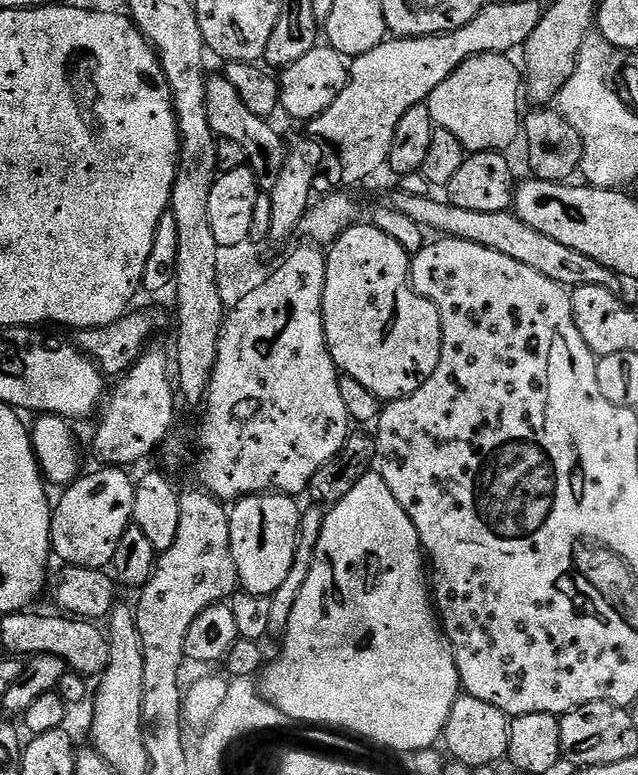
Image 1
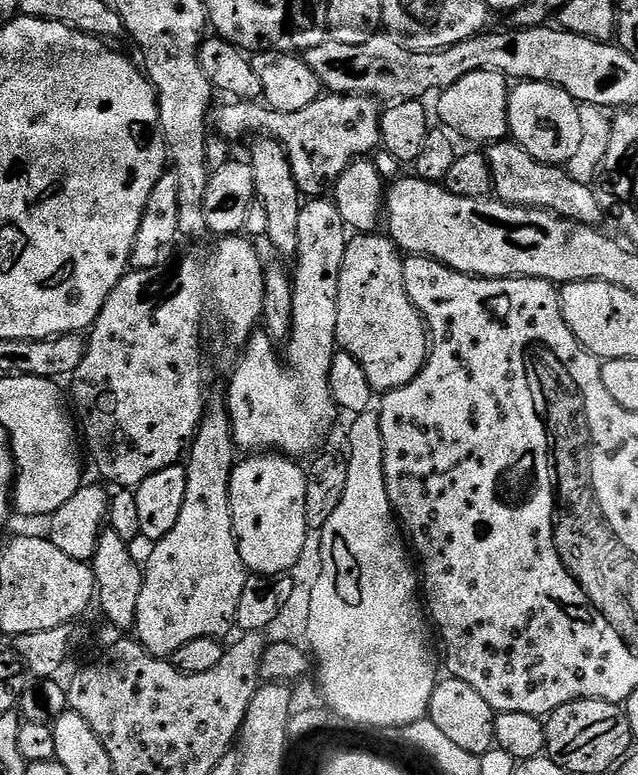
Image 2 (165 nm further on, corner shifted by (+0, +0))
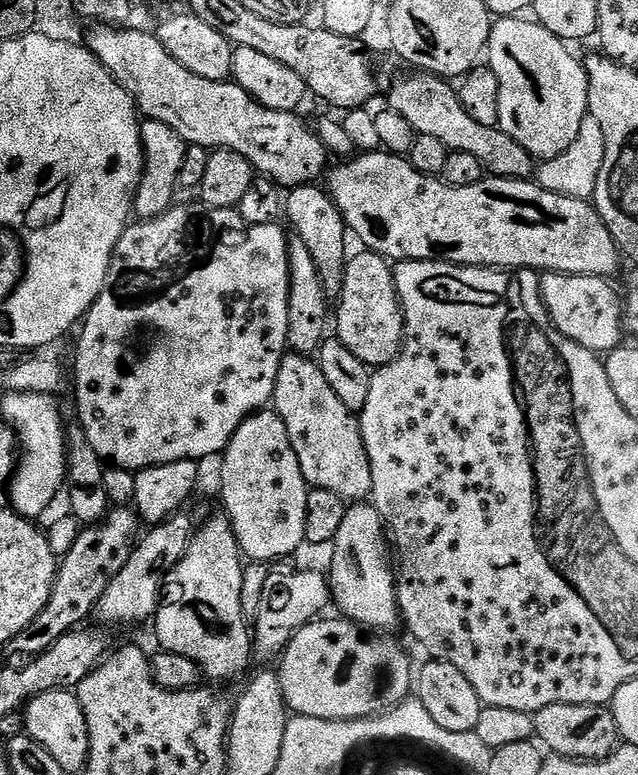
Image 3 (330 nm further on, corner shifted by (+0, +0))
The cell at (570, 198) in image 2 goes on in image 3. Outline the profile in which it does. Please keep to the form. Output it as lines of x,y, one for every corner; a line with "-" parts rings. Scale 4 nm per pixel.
419,70
411,73
413,76
404,76
392,84
388,92
387,107
393,112
402,114
406,122
417,134
430,134
444,143
449,152
465,152
474,154
478,162
482,162
485,173
493,176
505,176
508,180
527,180
533,175
534,161
528,151
510,134
506,134
500,127
491,128
482,126
475,118
470,118
460,101
459,91
452,88
443,76
433,76
430,72

